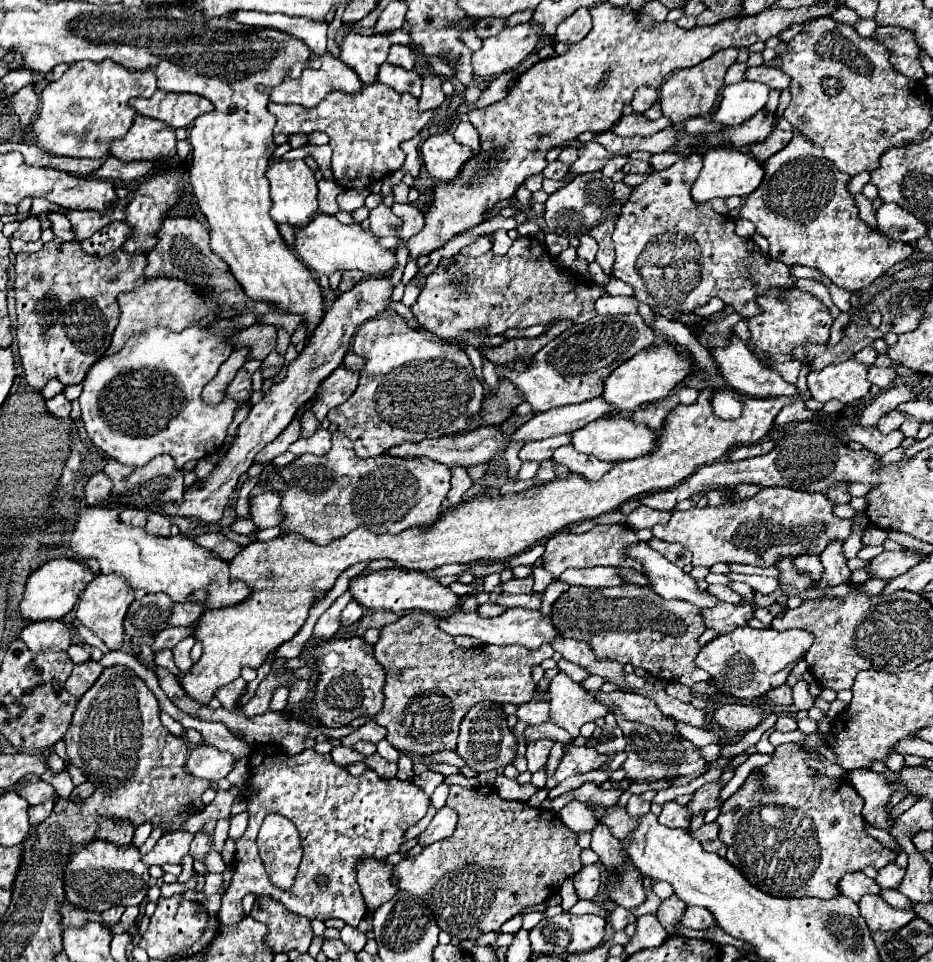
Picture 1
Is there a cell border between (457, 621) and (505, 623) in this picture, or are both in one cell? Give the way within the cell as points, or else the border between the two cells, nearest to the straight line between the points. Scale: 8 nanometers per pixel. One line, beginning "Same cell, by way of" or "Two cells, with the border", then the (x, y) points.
Same cell, by way of (481, 623)

